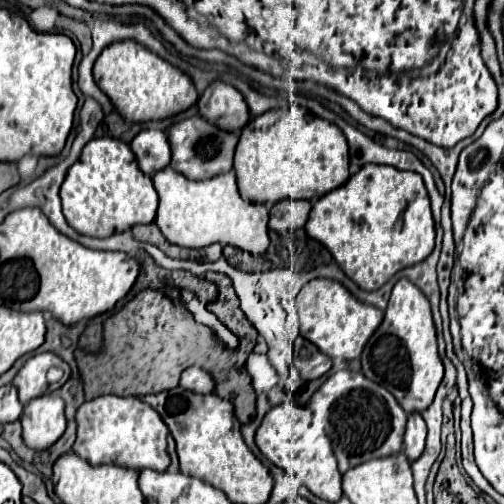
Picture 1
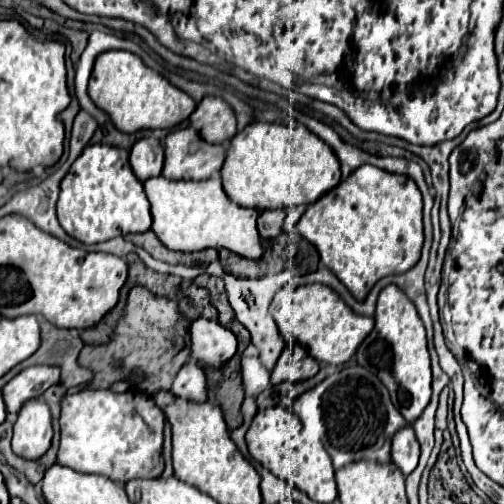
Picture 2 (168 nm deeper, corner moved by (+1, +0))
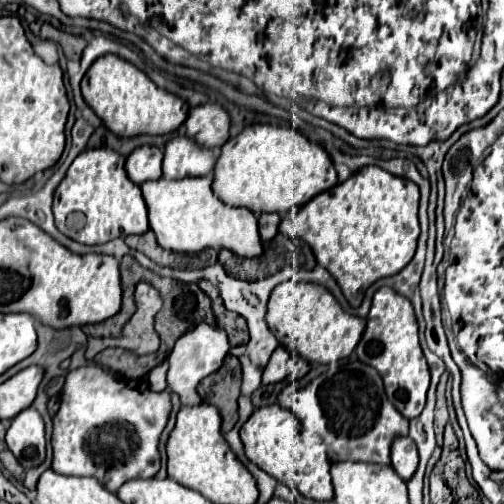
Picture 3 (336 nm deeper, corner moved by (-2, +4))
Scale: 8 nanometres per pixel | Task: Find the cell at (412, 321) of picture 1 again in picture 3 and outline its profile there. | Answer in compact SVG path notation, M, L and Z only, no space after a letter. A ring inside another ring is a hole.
M381 287L375 297L371 311L367 315L367 329L355 349L359 361L375 367L385 383L387 397L399 413L407 419L415 419L423 411L423 403L429 391L429 367L419 345L419 325L411 301L399 295L391 287Z

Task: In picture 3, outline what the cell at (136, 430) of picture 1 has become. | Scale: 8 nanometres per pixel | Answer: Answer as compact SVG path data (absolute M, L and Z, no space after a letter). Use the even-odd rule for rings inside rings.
M79 367L65 379L61 407L53 417L53 469L63 475L95 477L113 493L129 479L153 477L161 469L159 437L171 411L171 391L155 393L145 379L115 379L101 367Z

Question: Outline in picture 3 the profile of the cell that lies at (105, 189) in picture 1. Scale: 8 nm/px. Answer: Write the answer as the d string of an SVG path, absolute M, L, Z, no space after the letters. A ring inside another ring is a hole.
M85 149L77 155L55 191L53 215L61 233L85 245L107 243L123 235L149 231L141 187L127 177L125 157L113 149Z

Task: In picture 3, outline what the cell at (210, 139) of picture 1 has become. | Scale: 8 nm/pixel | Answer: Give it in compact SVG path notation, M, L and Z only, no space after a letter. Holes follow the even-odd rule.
M177 135L165 145L163 157L163 177L183 179L183 177L203 177L215 167L215 155L211 149L199 145L197 141Z

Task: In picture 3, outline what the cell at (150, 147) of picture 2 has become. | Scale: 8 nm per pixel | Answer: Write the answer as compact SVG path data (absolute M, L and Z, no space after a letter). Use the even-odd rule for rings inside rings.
M143 145L143 147L137 147L127 157L125 169L127 169L129 179L141 185L145 181L161 177L161 161L163 161L163 151L159 147Z

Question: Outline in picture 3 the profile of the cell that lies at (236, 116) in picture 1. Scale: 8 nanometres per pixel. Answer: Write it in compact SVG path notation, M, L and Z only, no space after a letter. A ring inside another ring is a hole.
M203 103L189 111L187 135L203 147L221 147L229 139L229 113L217 103Z

